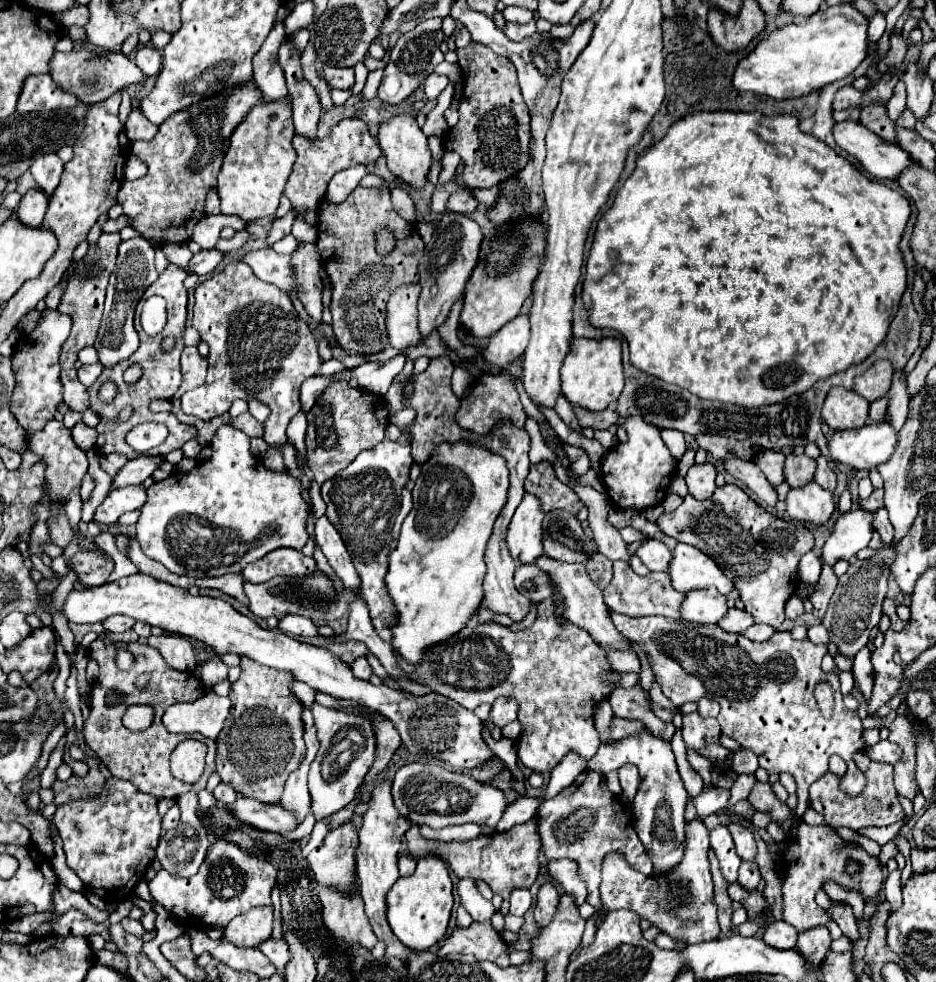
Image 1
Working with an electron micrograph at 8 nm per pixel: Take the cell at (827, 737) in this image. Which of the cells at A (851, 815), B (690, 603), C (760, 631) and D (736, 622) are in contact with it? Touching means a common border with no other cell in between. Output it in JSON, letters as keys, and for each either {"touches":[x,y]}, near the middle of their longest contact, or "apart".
{"A":{"touches":[860,770]},"B":{"touches":[699,623]},"C":{"touches":[758,641]},"D":{"touches":[727,630]}}

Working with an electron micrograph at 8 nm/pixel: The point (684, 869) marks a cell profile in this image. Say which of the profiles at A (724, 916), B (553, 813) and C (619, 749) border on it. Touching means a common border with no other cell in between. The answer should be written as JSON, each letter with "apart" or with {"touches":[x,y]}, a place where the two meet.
{"A":{"touches":[712,890]},"B":{"touches":[600,873]},"C":{"touches":[682,854]}}

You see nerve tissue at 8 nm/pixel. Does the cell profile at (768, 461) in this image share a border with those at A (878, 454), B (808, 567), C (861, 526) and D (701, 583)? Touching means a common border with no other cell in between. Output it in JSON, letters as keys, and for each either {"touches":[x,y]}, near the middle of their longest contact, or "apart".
{"A":"apart","B":"apart","C":"apart","D":"apart"}

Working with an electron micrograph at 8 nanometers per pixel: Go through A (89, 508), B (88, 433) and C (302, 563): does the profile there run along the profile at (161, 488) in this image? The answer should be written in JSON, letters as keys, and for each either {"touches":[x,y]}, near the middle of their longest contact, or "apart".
{"A":"apart","B":"apart","C":{"touches":[268,553]}}

